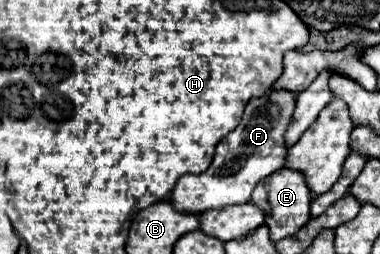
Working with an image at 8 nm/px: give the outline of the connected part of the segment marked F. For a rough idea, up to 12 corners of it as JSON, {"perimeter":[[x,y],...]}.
{"perimeter":[[295,94],[251,100],[209,170],[169,196],[181,214],[249,202],[283,168]]}

